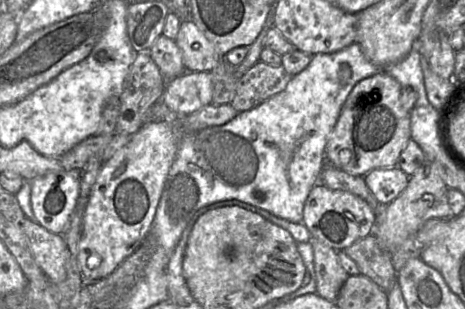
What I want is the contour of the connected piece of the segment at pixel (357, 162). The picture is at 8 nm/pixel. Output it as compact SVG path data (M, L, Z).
M386 71L359 81L347 96L325 148L326 164L354 176L364 177L372 170L397 167L399 156L411 139L410 112L400 102L402 86Z

